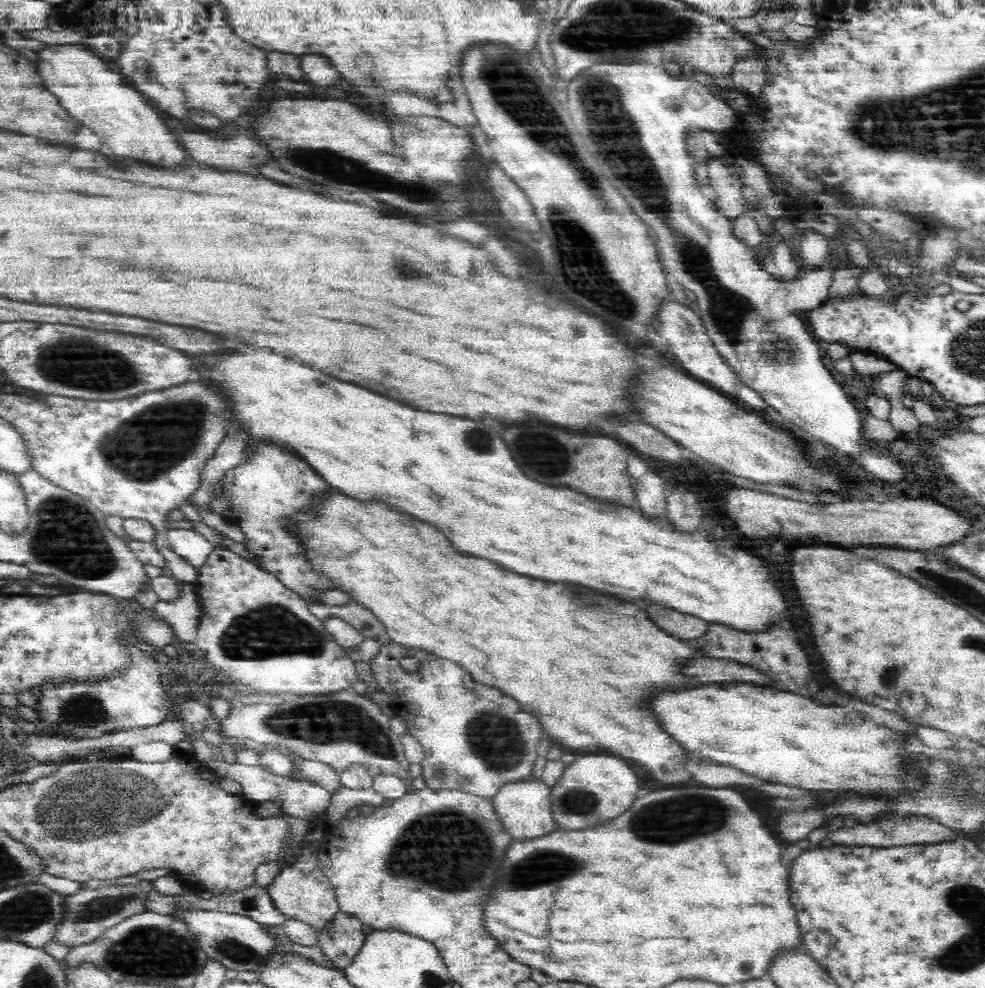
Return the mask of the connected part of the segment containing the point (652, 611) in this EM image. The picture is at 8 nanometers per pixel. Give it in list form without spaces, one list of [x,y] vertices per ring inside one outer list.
[[[664,604],[648,606],[648,616],[652,622],[660,624],[660,628],[664,628],[666,632],[672,632],[672,636],[680,639],[695,639],[708,630],[709,623],[706,620],[692,614],[678,612]]]

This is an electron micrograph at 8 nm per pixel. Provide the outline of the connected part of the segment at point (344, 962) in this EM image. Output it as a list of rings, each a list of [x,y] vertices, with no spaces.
[[[338,911],[332,920],[319,930],[318,946],[322,954],[332,962],[334,969],[346,969],[360,952],[364,939],[362,923],[354,915]]]

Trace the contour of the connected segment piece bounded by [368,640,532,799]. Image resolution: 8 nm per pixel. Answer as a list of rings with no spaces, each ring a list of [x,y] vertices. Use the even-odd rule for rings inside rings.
[[[393,640],[380,646],[376,656],[368,658],[372,676],[377,682],[378,688],[382,689],[392,699],[392,704],[398,704],[396,715],[402,717],[407,724],[406,734],[414,736],[420,741],[424,749],[423,779],[428,788],[434,790],[460,789],[476,796],[490,799],[496,794],[497,789],[508,781],[518,781],[529,777],[531,771],[516,772],[524,768],[526,764],[526,750],[524,750],[524,738],[522,720],[530,720],[532,715],[526,714],[516,700],[497,688],[492,688],[482,682],[471,678],[462,665],[453,660],[443,659],[434,653],[424,649],[416,649]],[[400,657],[418,658],[419,668],[416,672],[407,672],[398,662]]]

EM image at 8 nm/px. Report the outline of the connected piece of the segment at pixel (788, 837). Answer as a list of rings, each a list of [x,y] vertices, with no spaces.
[[[804,811],[794,814],[782,814],[778,820],[778,838],[782,842],[804,840],[812,830],[818,829],[822,822],[820,811]]]

